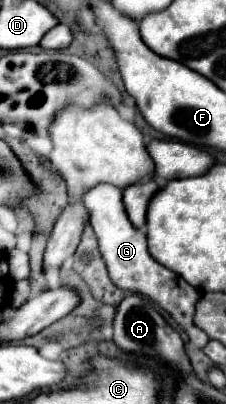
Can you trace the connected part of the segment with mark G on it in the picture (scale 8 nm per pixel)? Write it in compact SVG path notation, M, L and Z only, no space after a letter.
M101 183L85 193L83 203L91 213L89 223L97 235L99 251L107 263L107 271L109 271L109 277L115 283L115 287L143 295L149 301L155 301L163 311L167 311L185 329L191 343L195 343L197 347L203 347L209 341L209 337L205 335L205 331L201 331L193 323L195 305L197 305L197 299L201 299L201 293L195 287L191 287L181 275L163 267L149 255L147 237L141 231L137 231L133 227L133 223L129 223L129 219L127 219L121 189Z

